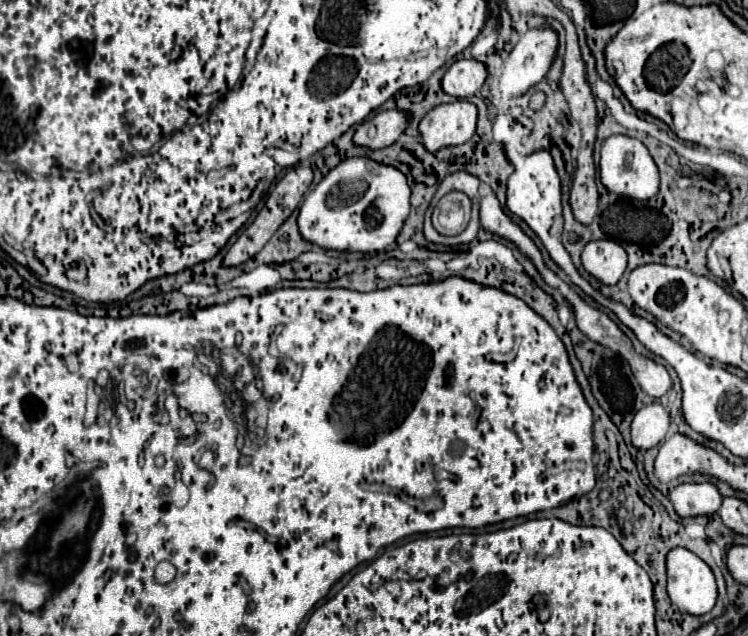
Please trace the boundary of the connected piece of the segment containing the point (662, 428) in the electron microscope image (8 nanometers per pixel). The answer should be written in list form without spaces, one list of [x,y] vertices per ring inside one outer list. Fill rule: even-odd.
[[[655,401],[639,409],[631,423],[631,441],[637,449],[651,449],[667,435],[671,417],[667,409]]]

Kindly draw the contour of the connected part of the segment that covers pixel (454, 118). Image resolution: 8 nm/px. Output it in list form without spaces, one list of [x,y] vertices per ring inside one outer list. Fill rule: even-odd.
[[[465,99],[437,105],[419,123],[421,139],[427,151],[437,151],[447,145],[461,145],[473,137],[475,129],[477,107]]]

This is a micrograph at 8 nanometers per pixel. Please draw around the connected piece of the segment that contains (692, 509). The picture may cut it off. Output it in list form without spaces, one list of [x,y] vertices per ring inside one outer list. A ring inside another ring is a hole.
[[[681,483],[669,493],[669,501],[673,503],[675,511],[681,517],[695,517],[695,515],[713,515],[721,507],[721,493],[719,489],[709,483]]]

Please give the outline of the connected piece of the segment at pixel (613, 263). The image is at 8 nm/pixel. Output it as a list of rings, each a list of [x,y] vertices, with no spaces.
[[[613,239],[589,241],[581,253],[581,263],[601,283],[615,285],[627,269],[627,251]]]

